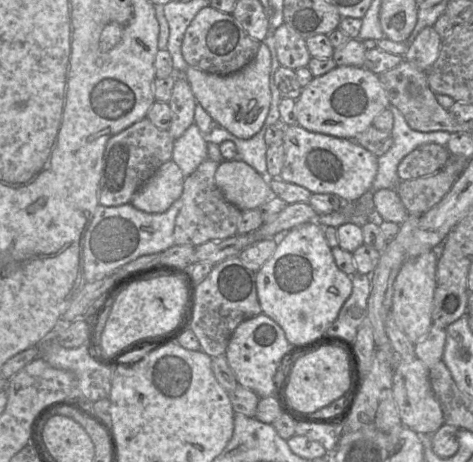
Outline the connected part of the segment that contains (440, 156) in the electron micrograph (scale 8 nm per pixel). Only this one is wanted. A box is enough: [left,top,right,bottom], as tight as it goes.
[397,144,449,181]

